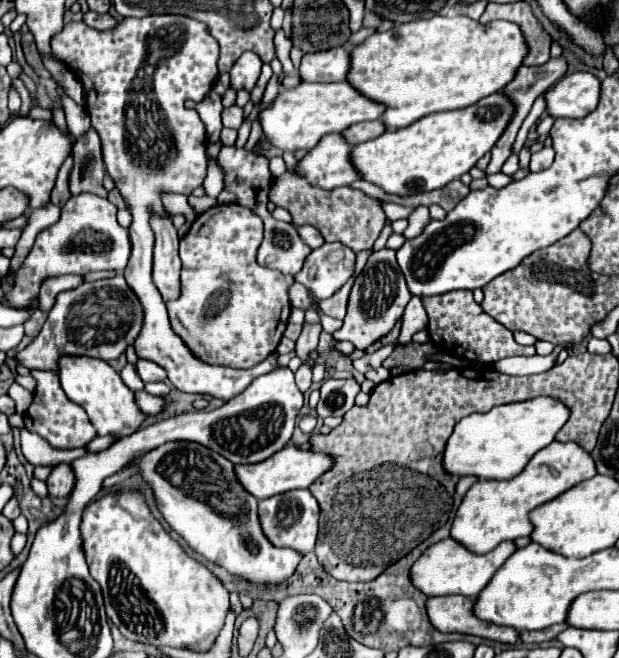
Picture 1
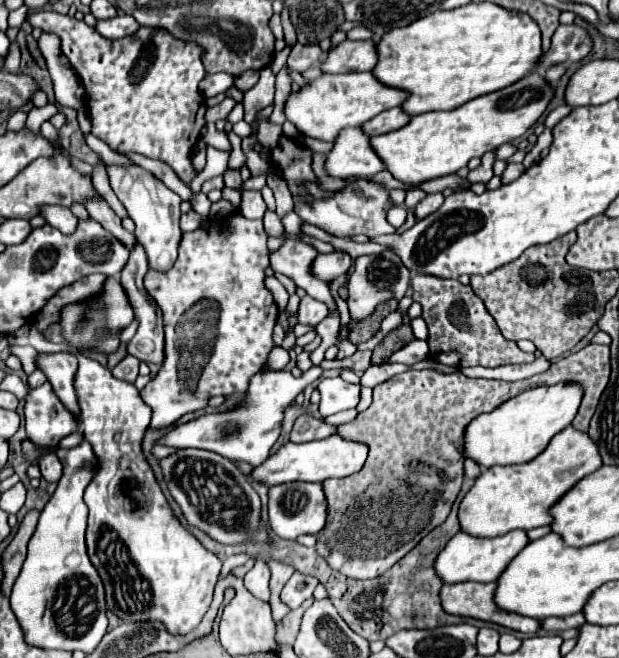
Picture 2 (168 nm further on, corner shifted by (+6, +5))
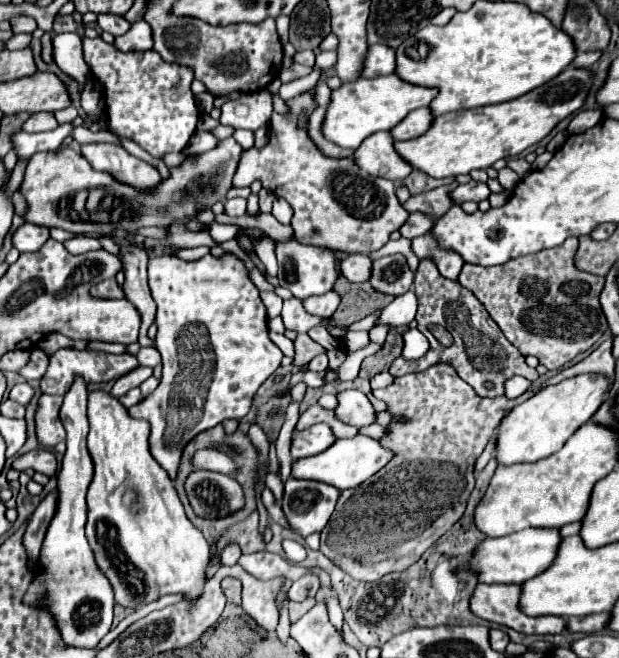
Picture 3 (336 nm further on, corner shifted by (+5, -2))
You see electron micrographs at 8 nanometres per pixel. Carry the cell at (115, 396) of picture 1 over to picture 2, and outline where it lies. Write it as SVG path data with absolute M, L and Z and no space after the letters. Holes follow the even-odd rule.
M84 356L80 358L74 386L82 408L82 434L92 444L98 460L96 474L84 492L84 502L90 510L86 546L88 556L104 582L108 610L116 612L122 620L162 620L168 632L186 634L188 630L194 630L204 618L212 602L212 592L222 562L180 524L166 496L162 494L162 488L156 482L150 464L146 462L146 456L142 452L142 438L150 426L152 410L144 404L136 386L114 378L108 368ZM113 489L122 491L120 496L113 496Z

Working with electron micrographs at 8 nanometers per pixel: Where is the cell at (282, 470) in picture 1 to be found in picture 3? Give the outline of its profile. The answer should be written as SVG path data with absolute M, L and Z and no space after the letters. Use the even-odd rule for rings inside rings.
M355 435L351 439L337 439L329 449L325 449L319 455L305 457L305 459L295 459L291 467L291 477L293 479L307 479L307 481L321 481L327 485L337 487L339 491L357 487L365 479L369 479L373 473L377 473L387 461L391 453L389 449L383 449L379 441L365 437L365 435Z

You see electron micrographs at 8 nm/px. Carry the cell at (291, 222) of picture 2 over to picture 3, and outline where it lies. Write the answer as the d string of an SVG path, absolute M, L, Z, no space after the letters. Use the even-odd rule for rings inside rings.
M282 198L275 199L273 202L273 211L275 219L283 225L289 225L291 223L291 218L293 216L293 210L291 206Z

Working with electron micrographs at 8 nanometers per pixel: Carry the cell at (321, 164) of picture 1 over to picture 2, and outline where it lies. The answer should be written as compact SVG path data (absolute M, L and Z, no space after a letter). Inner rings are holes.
M346 128L338 134L332 152L326 156L326 170L336 178L374 176L386 170L376 150L372 150L370 136L362 128Z

